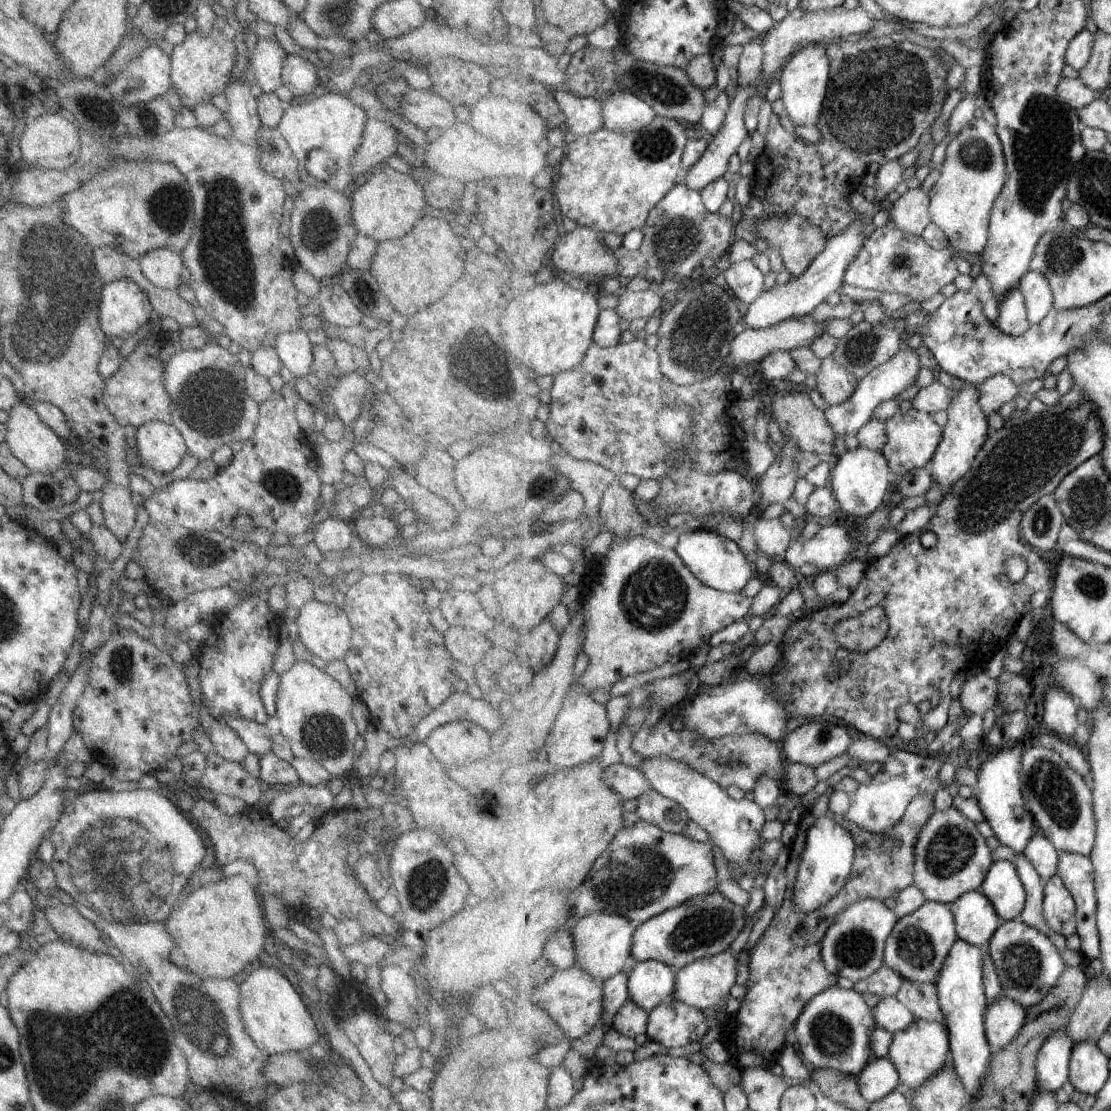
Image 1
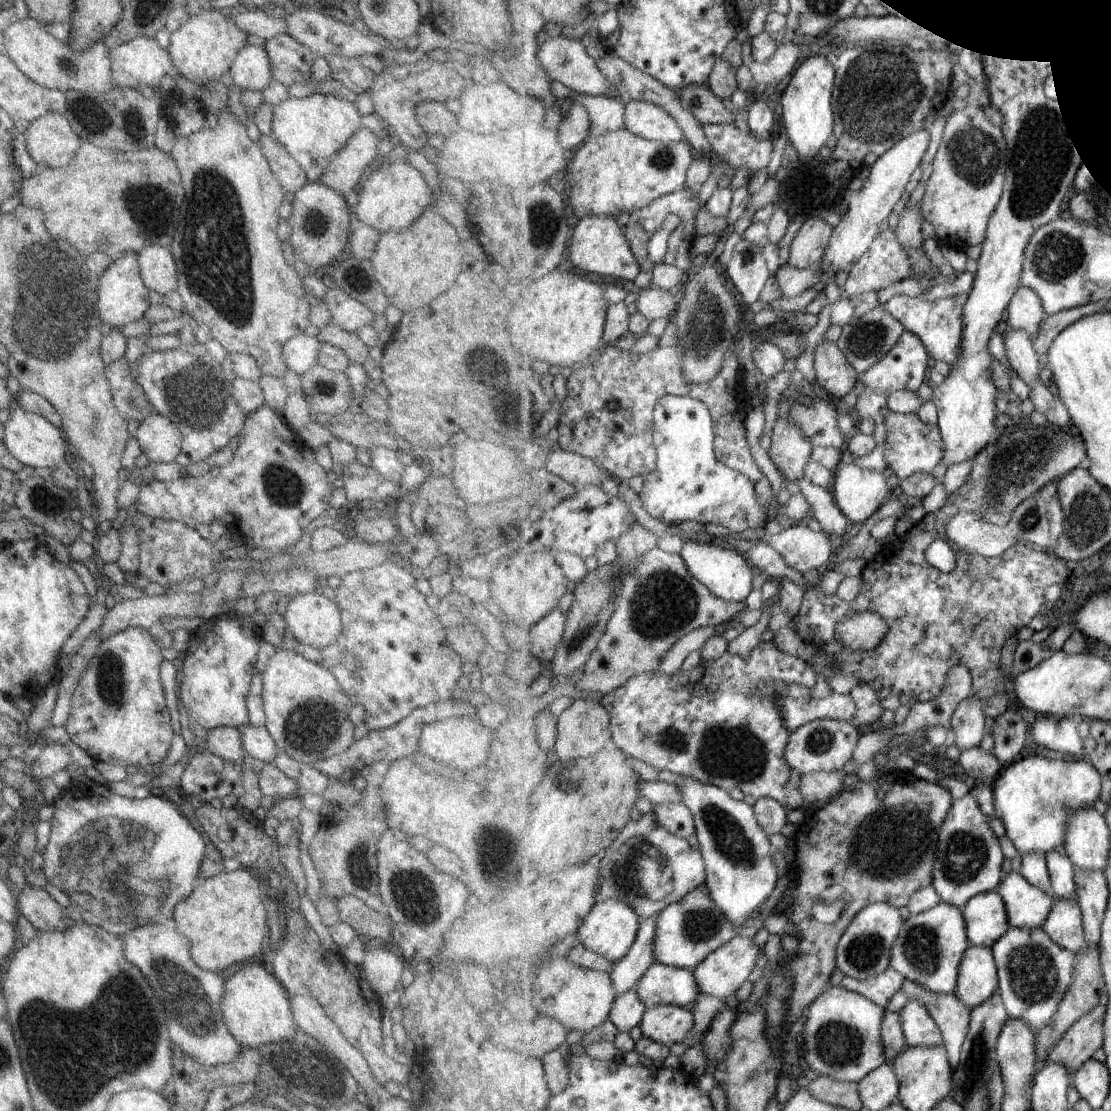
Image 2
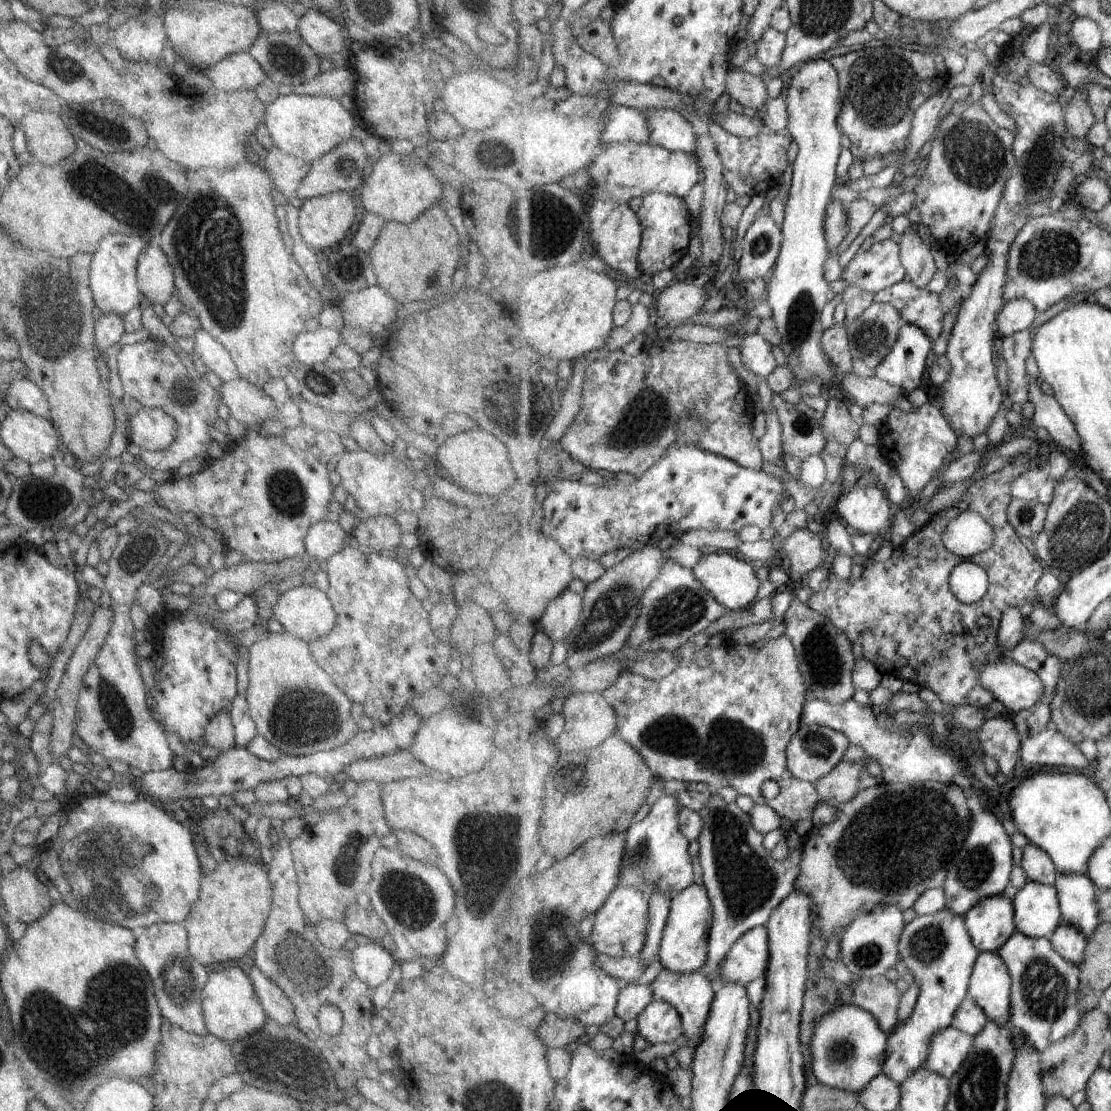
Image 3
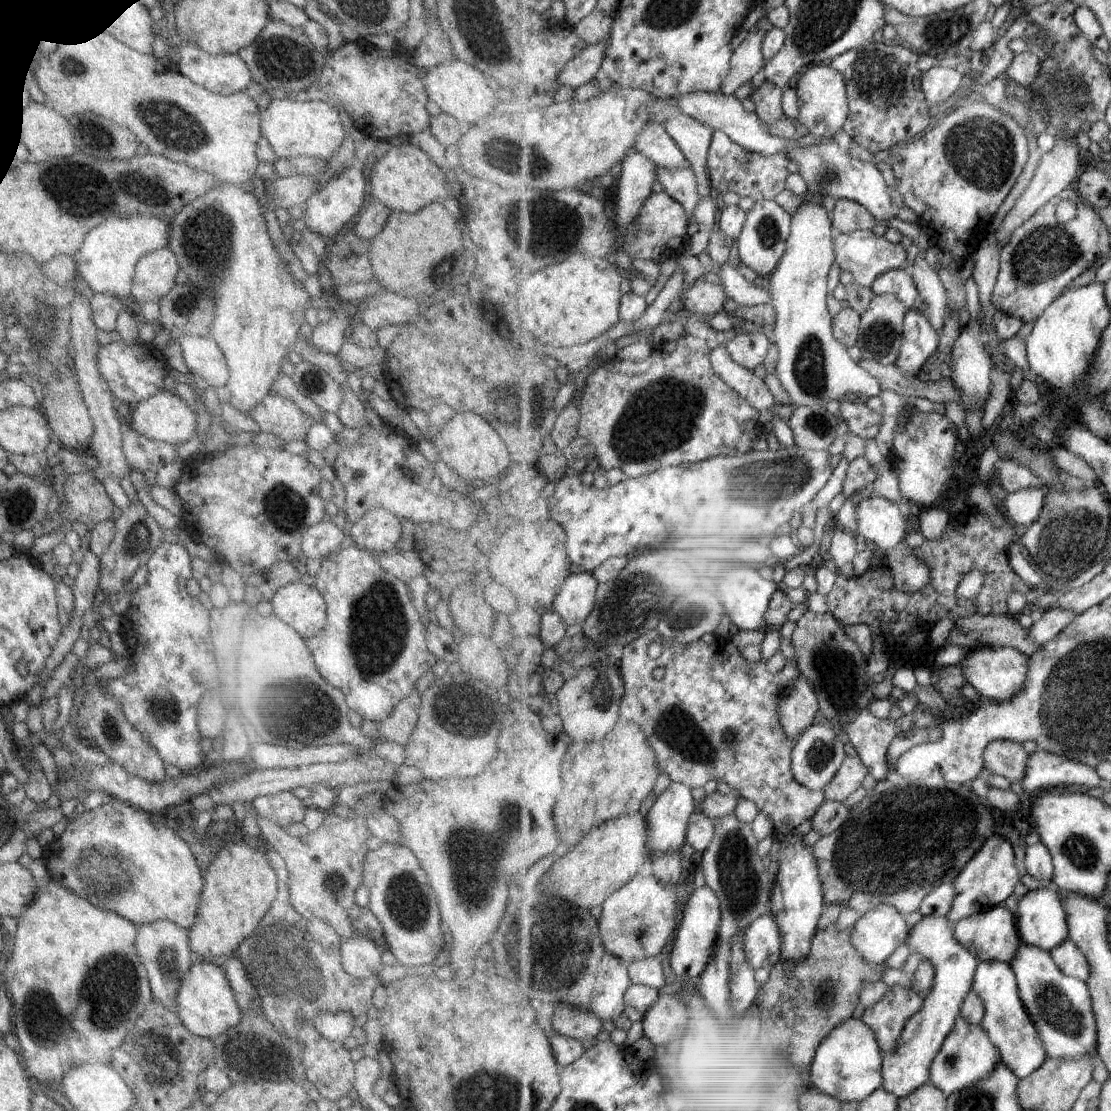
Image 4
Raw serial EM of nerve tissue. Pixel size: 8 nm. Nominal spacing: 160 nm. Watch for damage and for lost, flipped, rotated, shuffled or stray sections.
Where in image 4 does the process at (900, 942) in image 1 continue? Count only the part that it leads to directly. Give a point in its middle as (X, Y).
(908, 1067)

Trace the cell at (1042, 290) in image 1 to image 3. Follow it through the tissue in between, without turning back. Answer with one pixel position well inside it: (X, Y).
(1019, 314)

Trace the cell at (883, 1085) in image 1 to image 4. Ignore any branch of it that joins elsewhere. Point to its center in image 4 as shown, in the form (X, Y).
(879, 1109)

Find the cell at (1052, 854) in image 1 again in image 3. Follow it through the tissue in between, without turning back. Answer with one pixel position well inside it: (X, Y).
(1078, 896)

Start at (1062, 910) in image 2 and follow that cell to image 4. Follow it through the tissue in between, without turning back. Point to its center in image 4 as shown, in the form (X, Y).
(1070, 958)

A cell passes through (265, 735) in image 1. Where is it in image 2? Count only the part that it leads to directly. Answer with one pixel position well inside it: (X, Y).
(256, 743)

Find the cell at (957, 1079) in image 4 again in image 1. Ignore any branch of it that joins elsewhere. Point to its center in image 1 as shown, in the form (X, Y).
(891, 1014)

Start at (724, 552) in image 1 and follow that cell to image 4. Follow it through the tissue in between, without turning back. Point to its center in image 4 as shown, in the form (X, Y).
(747, 596)

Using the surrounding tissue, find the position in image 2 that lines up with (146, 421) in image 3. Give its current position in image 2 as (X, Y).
(146, 421)

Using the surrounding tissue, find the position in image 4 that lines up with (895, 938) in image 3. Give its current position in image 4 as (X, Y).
(895, 938)

